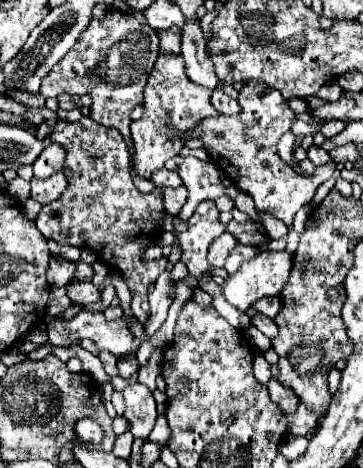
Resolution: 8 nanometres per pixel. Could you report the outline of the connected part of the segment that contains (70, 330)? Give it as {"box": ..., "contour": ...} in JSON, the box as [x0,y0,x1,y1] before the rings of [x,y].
{"box":[46,309,134,359],"contour":[[[82,309],[76,317],[72,317],[68,321],[64,321],[60,317],[52,317],[46,325],[46,331],[48,331],[50,345],[54,345],[54,347],[74,347],[82,339],[92,339],[100,351],[108,351],[116,359],[124,359],[134,351],[134,335],[132,335],[132,329],[130,329],[130,321],[128,319],[108,321],[102,311]]]}

